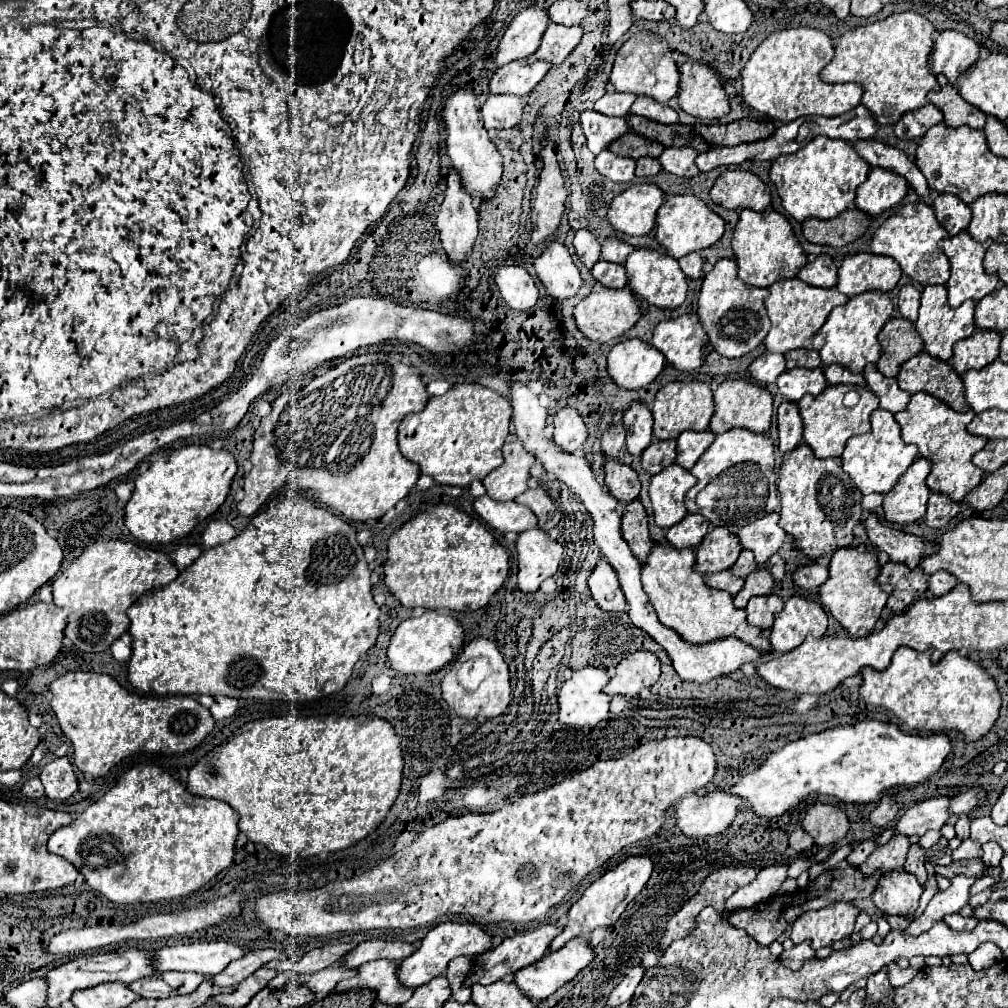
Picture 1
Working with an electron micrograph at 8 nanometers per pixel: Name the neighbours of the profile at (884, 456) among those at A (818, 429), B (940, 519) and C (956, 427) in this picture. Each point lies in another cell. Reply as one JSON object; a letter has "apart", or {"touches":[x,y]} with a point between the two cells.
{"A":{"touches":[860,433]},"B":"apart","C":{"touches":[901,436]}}

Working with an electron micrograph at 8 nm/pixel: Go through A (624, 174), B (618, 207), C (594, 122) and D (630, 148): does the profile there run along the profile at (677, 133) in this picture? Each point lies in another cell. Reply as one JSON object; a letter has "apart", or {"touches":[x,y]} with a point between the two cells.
{"A":"apart","B":"apart","C":{"touches":[628,123]},"D":{"touches":[648,138]}}

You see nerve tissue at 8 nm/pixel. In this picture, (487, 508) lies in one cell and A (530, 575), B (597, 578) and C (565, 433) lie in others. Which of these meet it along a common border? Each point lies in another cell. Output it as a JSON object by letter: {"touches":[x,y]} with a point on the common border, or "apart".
{"A":{"touches":[527,529]},"B":"apart","C":"apart"}

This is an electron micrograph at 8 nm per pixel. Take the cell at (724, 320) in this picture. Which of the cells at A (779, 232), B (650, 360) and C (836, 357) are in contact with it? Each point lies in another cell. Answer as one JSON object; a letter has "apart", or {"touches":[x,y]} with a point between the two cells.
{"A":{"touches":[741,279]},"B":"apart","C":"apart"}

